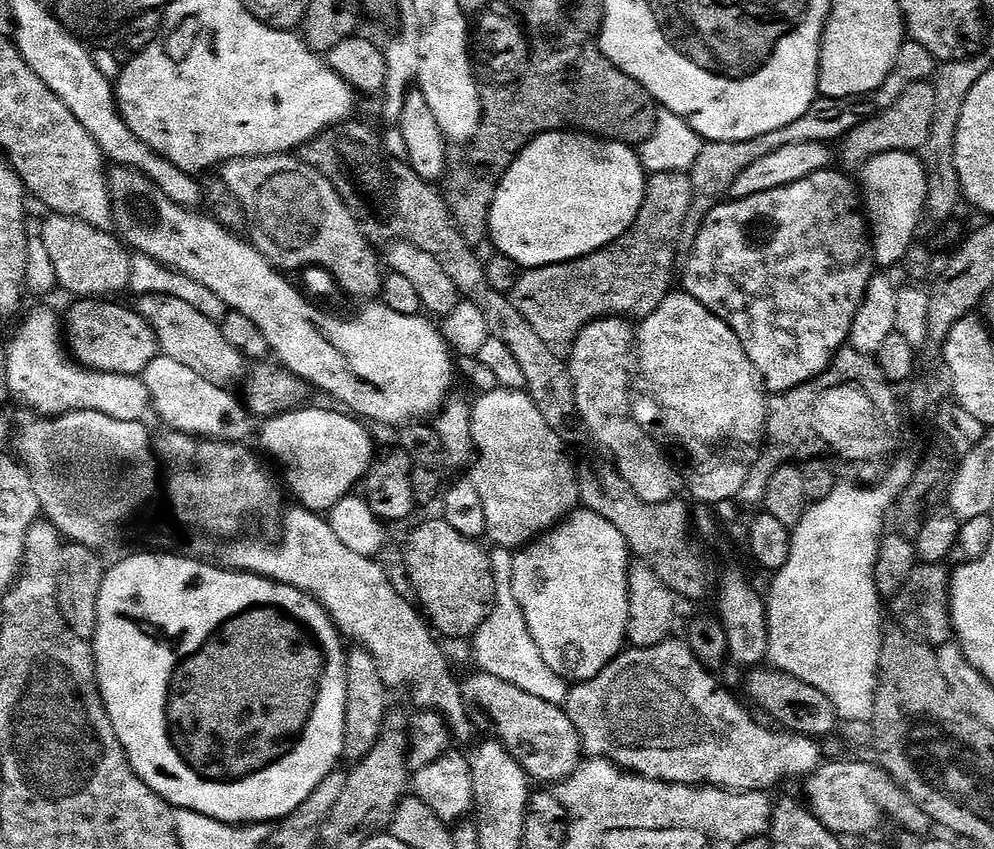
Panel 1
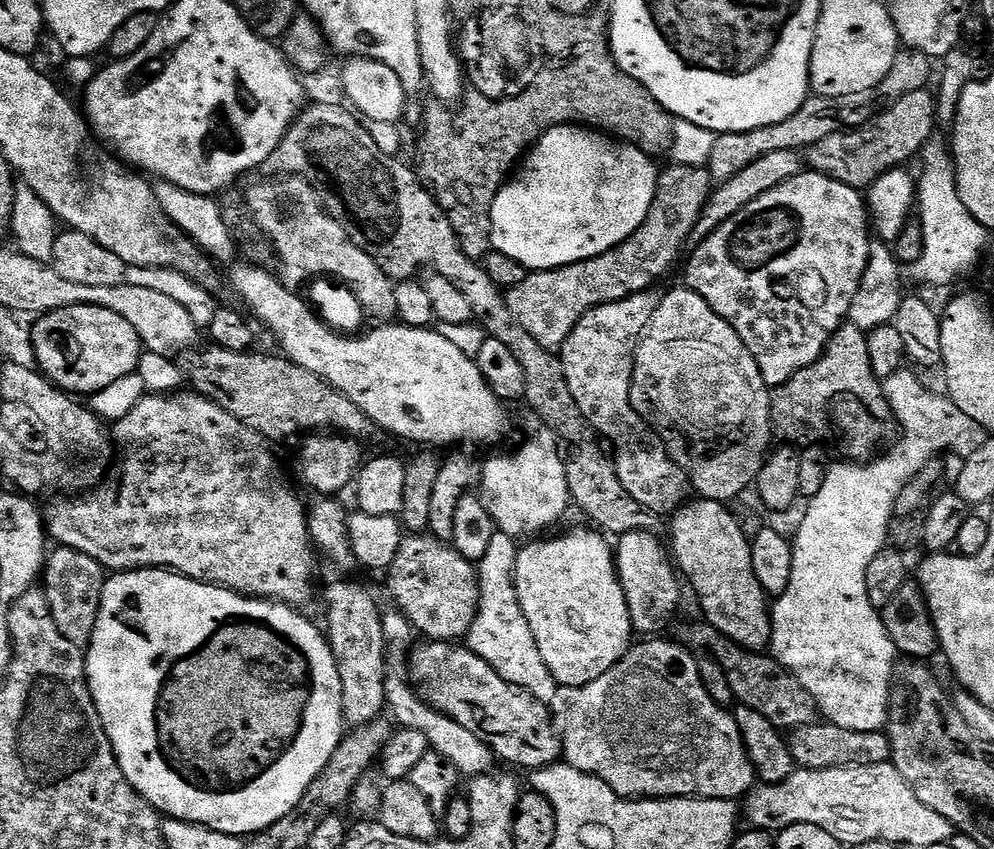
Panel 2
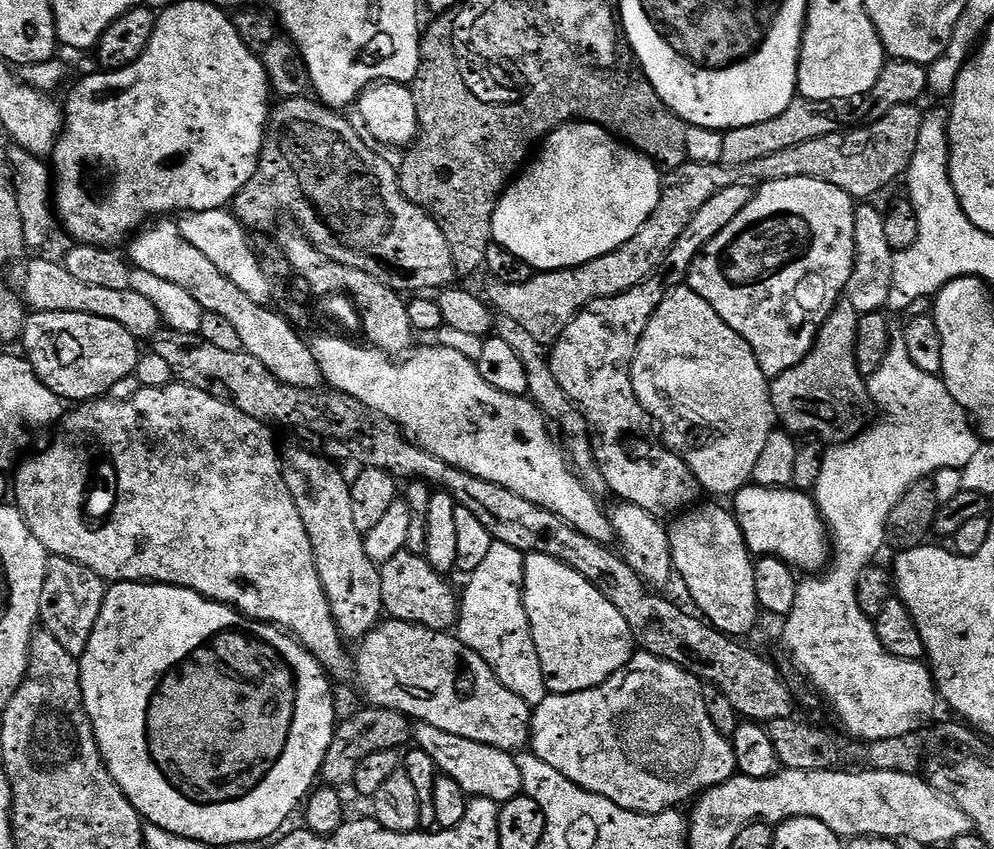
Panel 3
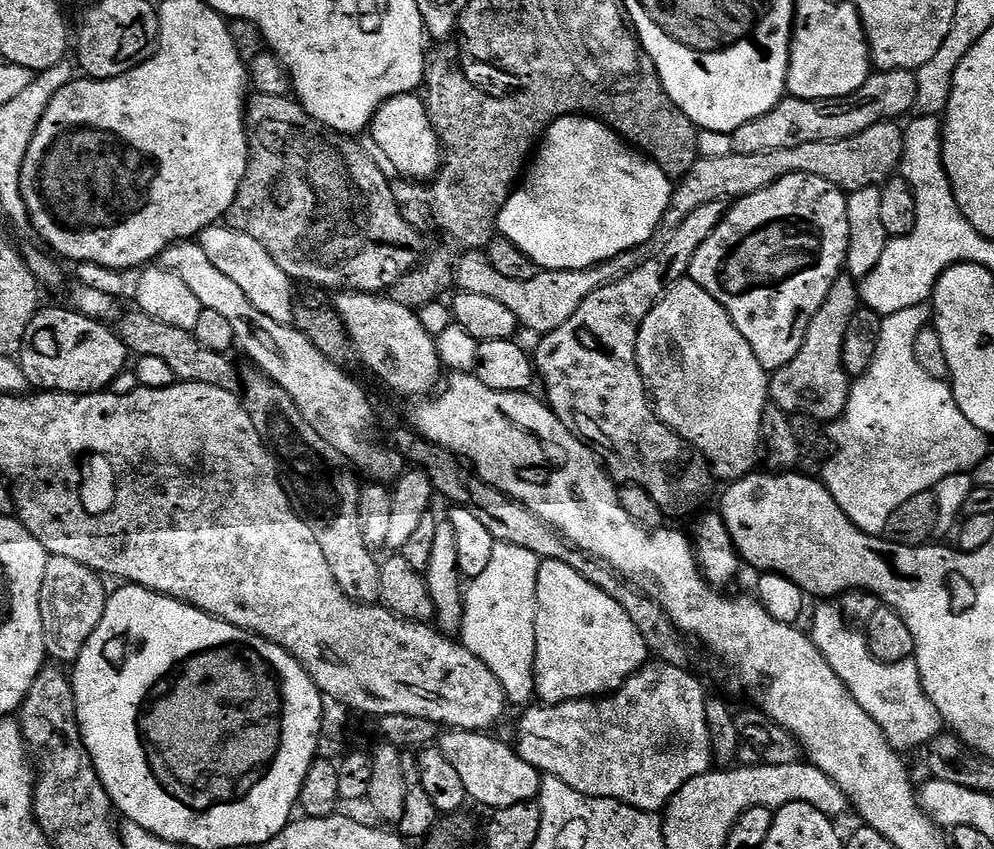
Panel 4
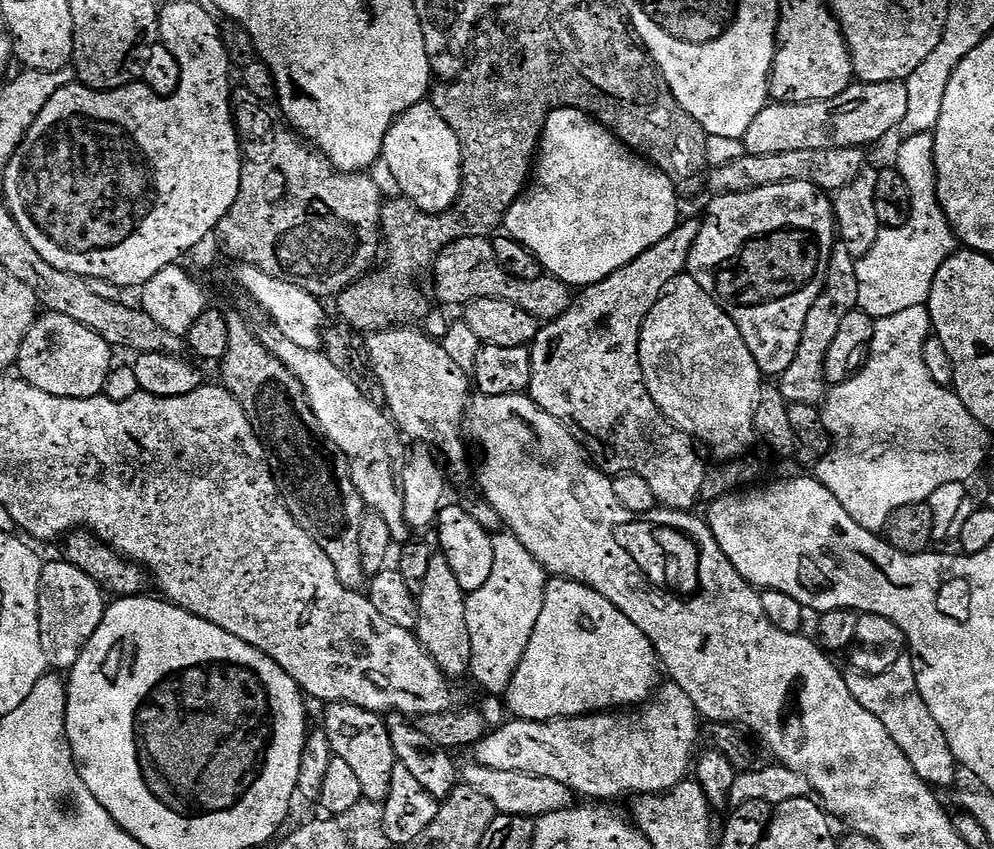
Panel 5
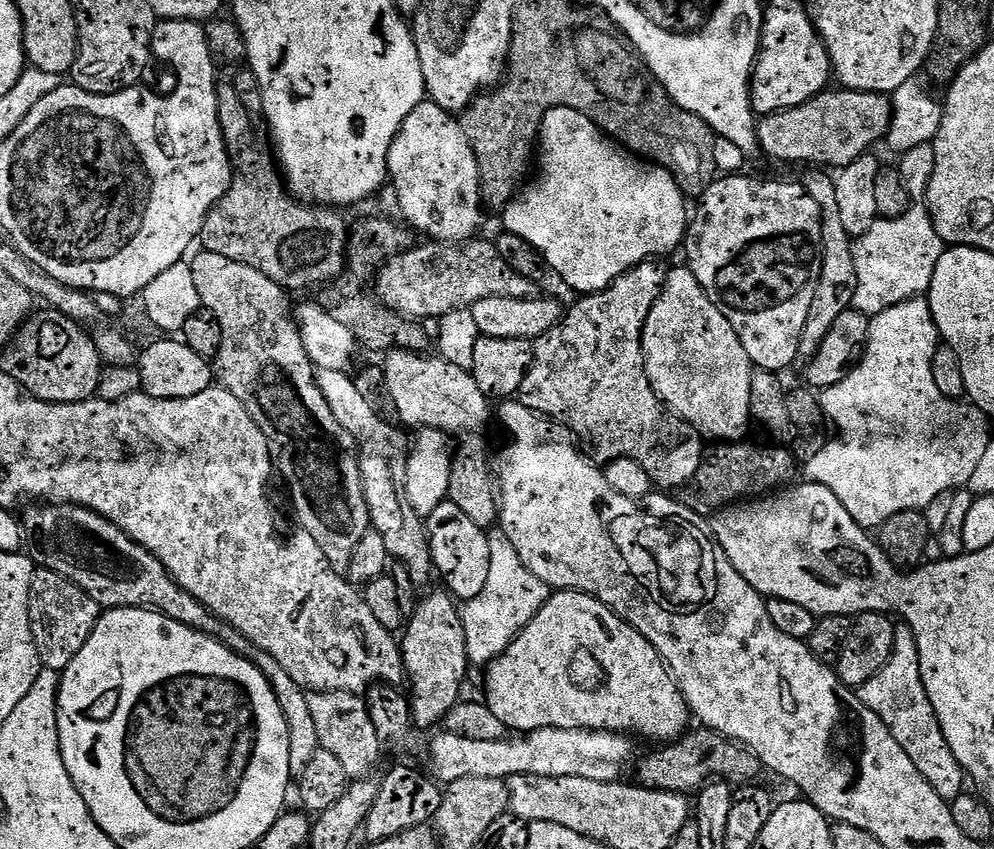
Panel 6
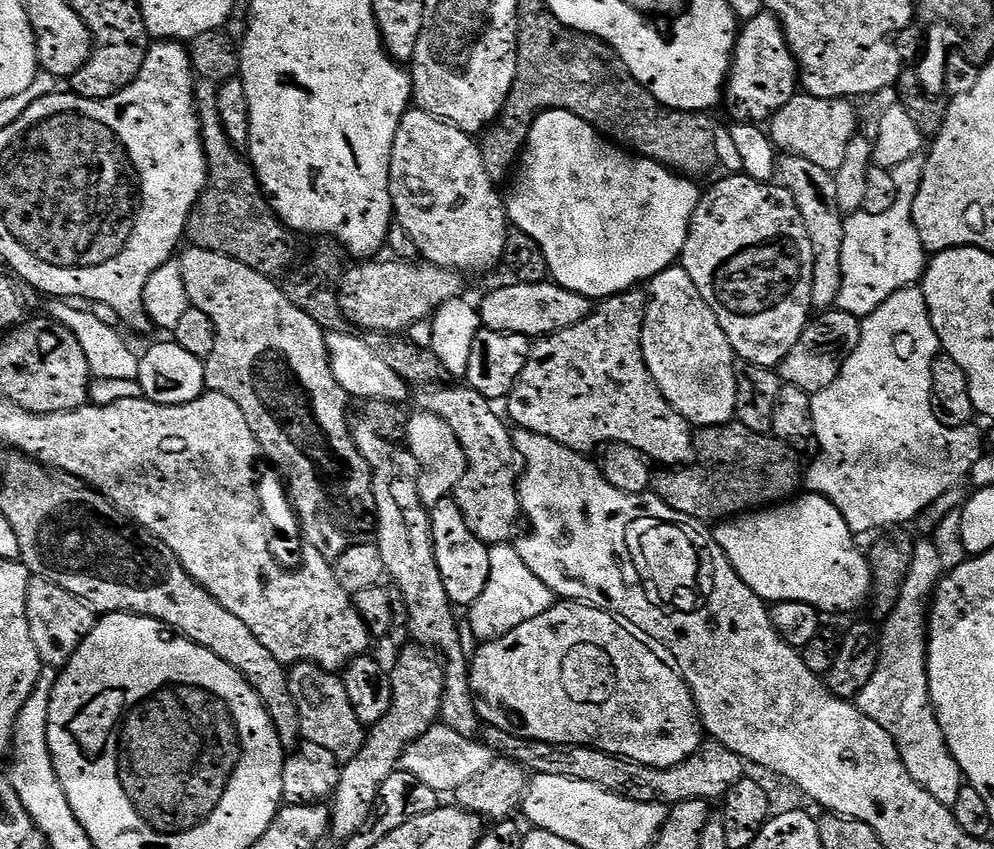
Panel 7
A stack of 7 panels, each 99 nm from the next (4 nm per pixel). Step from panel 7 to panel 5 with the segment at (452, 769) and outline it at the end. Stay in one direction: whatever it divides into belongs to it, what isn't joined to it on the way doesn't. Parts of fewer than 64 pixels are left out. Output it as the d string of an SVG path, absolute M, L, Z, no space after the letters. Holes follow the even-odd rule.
M671 682L661 683L653 699L633 707L631 710L597 712L591 716L569 716L567 720L518 720L512 718L509 721L509 724L504 724L501 728L493 727L488 735L476 745L474 752L475 755L480 755L477 756L479 763L494 770L514 770L522 774L534 774L538 778L554 778L554 782L562 782L562 786L566 786L577 797L589 796L592 799L589 801L592 802L612 802L608 800L616 800L619 796L628 795L632 795L632 798L655 796L676 788L689 775L694 764L694 757L698 752L696 743L700 740L700 732L702 736L702 717L697 712L694 702L690 700L690 694L686 694L686 690L682 686Z

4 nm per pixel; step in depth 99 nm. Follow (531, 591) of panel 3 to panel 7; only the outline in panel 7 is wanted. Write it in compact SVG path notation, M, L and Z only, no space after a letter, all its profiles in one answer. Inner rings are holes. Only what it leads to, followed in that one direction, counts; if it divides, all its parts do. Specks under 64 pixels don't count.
M556 602L553 603L550 610L546 610L546 614L538 614L538 618L530 618L530 622L522 622L522 626L510 630L510 634L506 634L502 638L483 641L479 647L480 649L474 654L471 653L470 656L470 672L473 676L473 684L499 697L502 708L508 712L512 711L520 719L521 728L518 728L518 732L527 740L550 742L551 744L577 744L587 748L597 748L611 756L620 756L624 760L633 760L651 768L673 768L700 749L702 743L700 713L696 710L696 699L692 697L688 683L647 639L641 638L629 625L621 622L611 612L604 612L600 608L592 607L591 604Z

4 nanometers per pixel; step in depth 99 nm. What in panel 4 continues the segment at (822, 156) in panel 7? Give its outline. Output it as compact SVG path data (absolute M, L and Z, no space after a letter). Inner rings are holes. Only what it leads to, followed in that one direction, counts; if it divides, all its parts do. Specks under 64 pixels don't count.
M910 70L877 71L854 94L833 100L803 100L788 96L780 100L774 110L762 114L762 118L754 118L746 122L746 126L738 126L738 130L731 132L732 150L738 154L762 154L762 150L791 150L793 146L807 146L809 142L838 142L854 138L854 134L862 134L862 130L870 130L870 126L899 121L899 116L907 117L907 112L916 108L917 98L918 78Z

